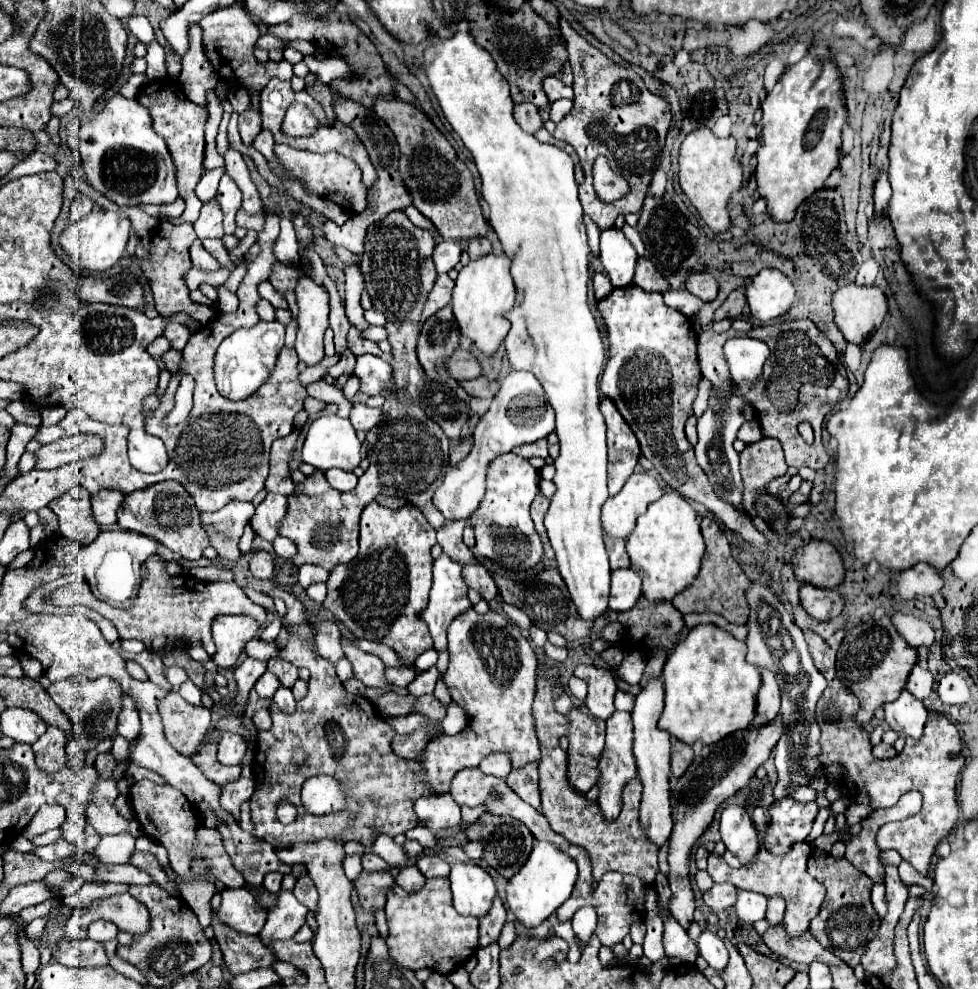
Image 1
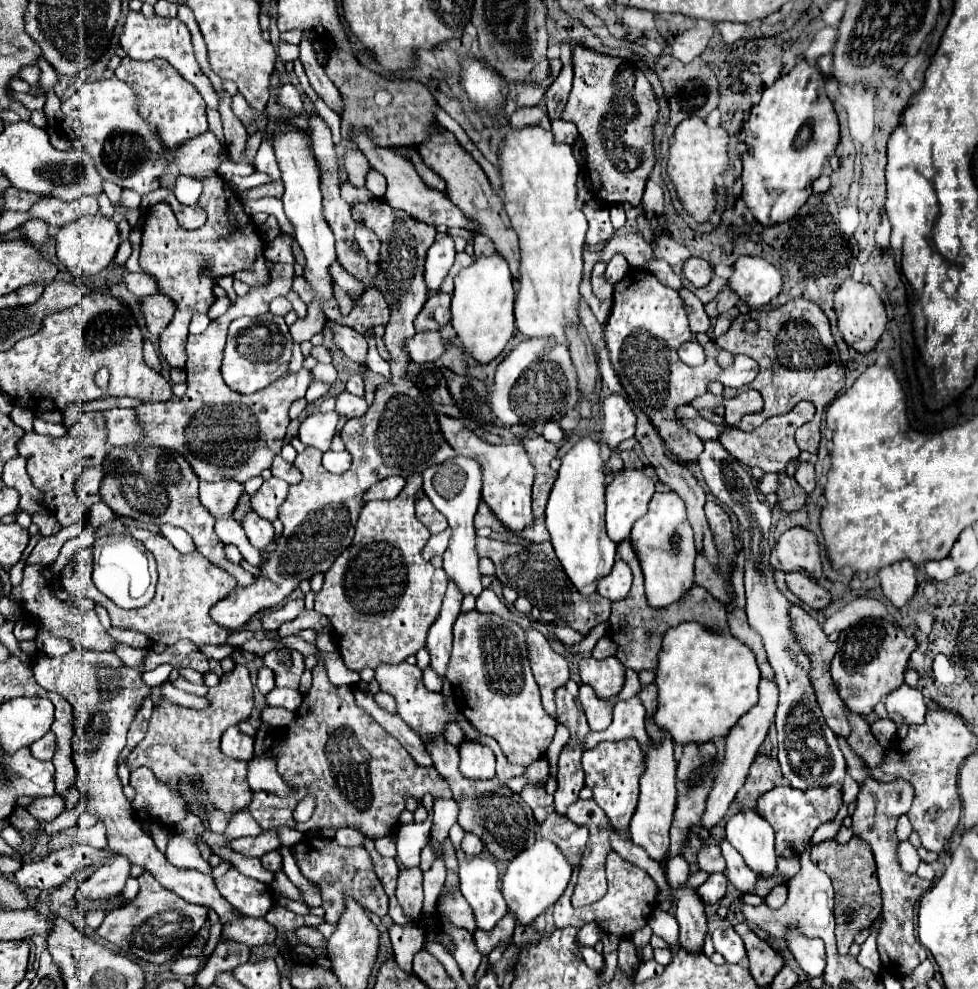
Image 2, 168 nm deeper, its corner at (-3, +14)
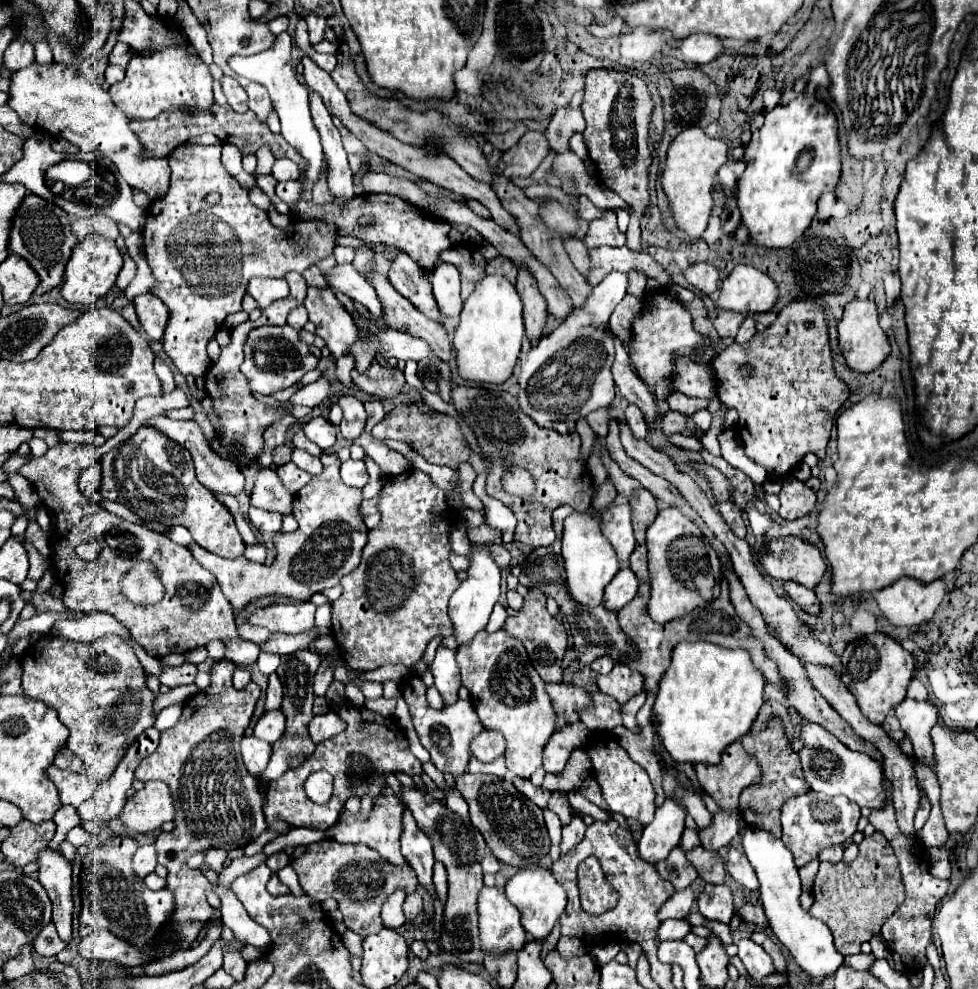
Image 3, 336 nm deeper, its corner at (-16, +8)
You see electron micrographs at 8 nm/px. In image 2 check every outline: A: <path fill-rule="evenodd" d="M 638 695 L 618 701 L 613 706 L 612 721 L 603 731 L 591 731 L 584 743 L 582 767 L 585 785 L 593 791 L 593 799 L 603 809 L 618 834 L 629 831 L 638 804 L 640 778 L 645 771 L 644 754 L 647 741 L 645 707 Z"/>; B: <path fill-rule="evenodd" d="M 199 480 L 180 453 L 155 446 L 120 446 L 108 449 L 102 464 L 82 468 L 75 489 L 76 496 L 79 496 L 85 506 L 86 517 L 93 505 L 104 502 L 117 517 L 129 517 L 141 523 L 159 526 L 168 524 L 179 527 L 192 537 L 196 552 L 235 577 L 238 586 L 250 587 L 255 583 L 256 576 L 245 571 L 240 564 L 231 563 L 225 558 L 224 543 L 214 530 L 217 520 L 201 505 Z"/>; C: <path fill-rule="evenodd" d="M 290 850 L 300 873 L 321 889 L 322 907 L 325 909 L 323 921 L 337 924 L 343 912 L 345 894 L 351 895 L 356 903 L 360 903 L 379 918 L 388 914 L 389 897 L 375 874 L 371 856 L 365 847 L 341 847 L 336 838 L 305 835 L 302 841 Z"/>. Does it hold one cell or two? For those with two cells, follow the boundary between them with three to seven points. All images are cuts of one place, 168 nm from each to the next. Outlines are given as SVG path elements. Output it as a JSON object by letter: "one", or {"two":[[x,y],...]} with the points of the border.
{"A":{"two":[[644,749],[632,736],[628,736],[612,741],[602,740],[585,750]]},"B":{"two":[[101,464],[103,478],[99,493],[103,501]]},"C":"one"}

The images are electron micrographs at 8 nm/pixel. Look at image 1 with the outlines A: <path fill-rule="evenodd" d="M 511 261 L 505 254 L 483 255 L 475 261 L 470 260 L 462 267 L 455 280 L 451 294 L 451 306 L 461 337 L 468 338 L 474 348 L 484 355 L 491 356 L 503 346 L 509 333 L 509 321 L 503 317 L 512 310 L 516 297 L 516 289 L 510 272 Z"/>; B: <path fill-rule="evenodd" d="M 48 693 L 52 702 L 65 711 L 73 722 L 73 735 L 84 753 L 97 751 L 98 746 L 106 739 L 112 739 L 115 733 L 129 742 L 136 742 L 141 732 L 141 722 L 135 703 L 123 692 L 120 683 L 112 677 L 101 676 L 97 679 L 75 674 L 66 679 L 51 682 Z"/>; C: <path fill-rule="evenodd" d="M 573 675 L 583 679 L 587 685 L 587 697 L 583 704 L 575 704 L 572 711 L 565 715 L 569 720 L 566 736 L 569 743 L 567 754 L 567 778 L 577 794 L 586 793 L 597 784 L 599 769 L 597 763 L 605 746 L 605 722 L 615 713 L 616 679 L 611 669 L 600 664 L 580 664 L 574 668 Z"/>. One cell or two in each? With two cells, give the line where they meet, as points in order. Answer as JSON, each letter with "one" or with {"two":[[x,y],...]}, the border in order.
{"A":"one","B":{"two":[[124,693],[122,695],[122,708],[118,713],[116,721],[117,732]]},"C":{"two":[[581,704],[592,714],[605,721]]}}

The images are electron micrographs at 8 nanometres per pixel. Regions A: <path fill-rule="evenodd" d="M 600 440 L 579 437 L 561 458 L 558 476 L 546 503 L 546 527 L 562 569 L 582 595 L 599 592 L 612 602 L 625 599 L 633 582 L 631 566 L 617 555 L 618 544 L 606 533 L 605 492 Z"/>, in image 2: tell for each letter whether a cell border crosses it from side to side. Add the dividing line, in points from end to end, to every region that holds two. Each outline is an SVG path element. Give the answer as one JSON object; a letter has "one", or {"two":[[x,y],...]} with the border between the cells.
{"A":{"two":[[617,555],[609,572],[598,583],[597,591]]}}

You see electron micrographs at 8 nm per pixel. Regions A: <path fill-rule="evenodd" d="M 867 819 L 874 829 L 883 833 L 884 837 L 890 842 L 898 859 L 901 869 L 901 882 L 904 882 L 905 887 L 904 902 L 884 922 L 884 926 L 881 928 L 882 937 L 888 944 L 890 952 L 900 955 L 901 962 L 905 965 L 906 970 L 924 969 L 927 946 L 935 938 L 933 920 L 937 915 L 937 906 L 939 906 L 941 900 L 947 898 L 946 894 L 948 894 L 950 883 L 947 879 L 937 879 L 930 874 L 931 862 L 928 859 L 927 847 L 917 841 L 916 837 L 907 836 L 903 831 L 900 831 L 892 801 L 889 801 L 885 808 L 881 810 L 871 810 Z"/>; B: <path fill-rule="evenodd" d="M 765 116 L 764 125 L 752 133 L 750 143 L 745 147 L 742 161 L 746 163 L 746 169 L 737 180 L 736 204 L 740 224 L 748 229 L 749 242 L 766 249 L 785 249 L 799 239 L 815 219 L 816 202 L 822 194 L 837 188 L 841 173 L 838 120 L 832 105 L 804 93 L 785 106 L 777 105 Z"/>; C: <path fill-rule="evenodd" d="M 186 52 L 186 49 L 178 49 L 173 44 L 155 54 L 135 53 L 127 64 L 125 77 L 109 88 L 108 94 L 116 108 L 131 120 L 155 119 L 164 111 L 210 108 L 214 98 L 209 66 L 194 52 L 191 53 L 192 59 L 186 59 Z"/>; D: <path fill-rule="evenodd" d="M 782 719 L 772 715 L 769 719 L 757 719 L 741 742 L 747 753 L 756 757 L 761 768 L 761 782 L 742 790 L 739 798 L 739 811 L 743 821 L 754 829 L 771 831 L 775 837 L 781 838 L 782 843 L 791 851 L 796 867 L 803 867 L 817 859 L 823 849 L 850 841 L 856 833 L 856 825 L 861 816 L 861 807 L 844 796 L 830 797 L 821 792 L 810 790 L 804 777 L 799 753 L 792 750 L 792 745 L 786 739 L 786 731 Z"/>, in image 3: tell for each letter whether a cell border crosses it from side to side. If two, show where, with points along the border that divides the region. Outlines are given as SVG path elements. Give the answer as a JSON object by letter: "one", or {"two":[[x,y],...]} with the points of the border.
{"A":"one","B":"one","C":"one","D":{"two":[[809,790],[796,796],[791,796],[781,806],[781,837]]}}

